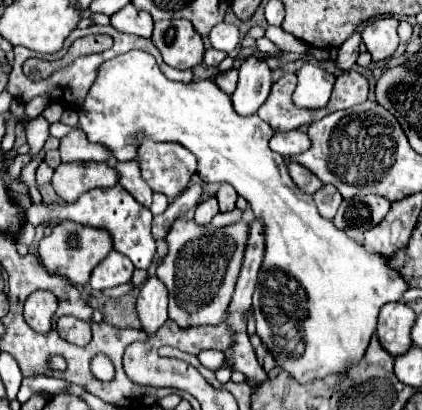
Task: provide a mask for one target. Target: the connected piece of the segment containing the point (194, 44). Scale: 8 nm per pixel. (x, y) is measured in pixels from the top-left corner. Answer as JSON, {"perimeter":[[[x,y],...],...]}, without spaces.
{"perimeter":[[[185,18],[155,22],[151,40],[159,48],[163,60],[177,70],[189,70],[203,62],[203,40]]]}

